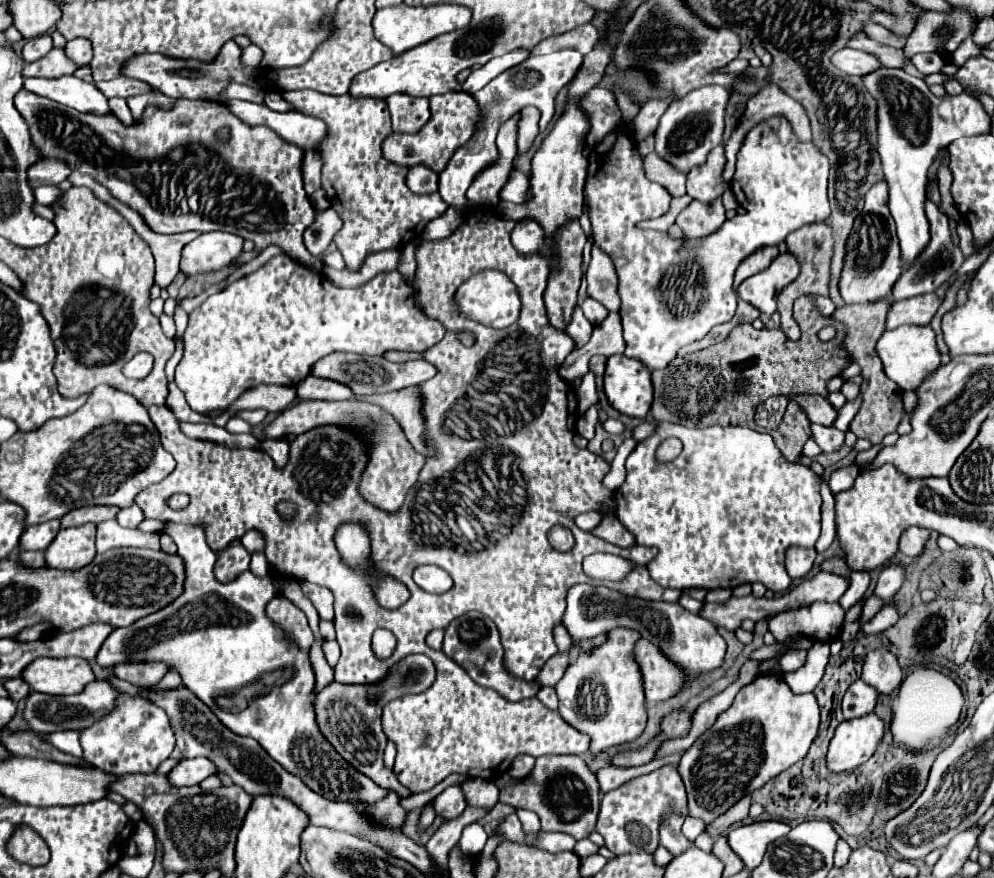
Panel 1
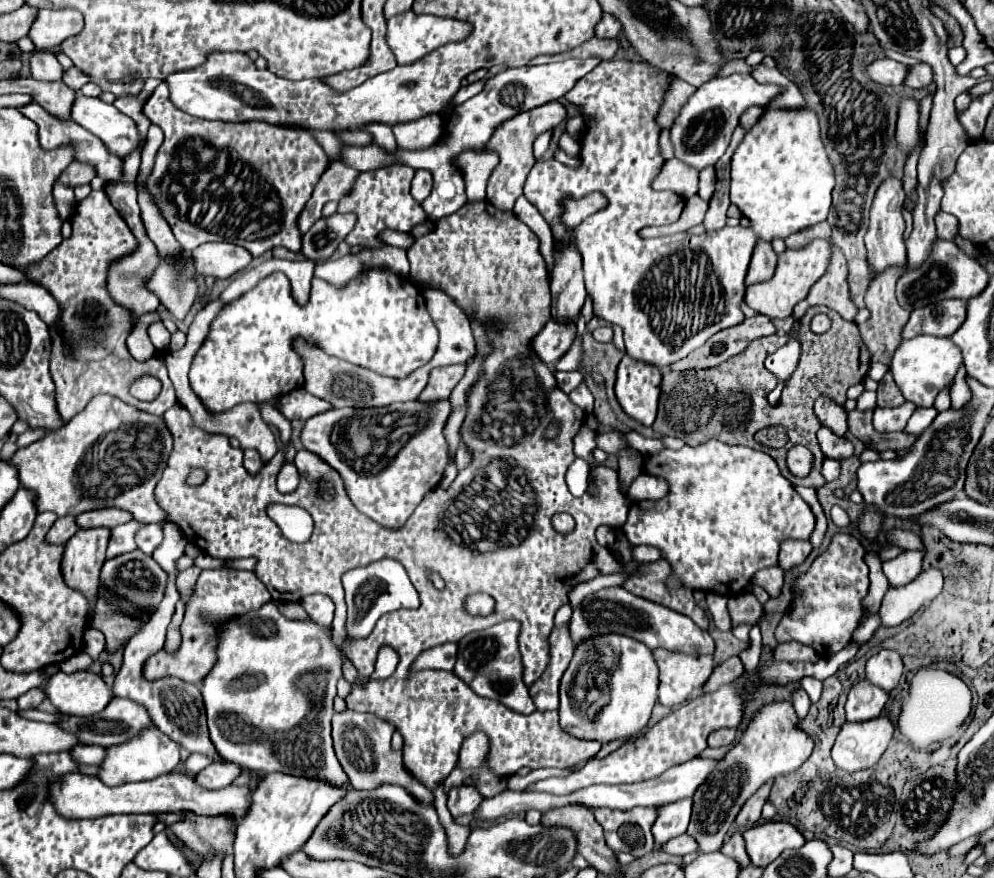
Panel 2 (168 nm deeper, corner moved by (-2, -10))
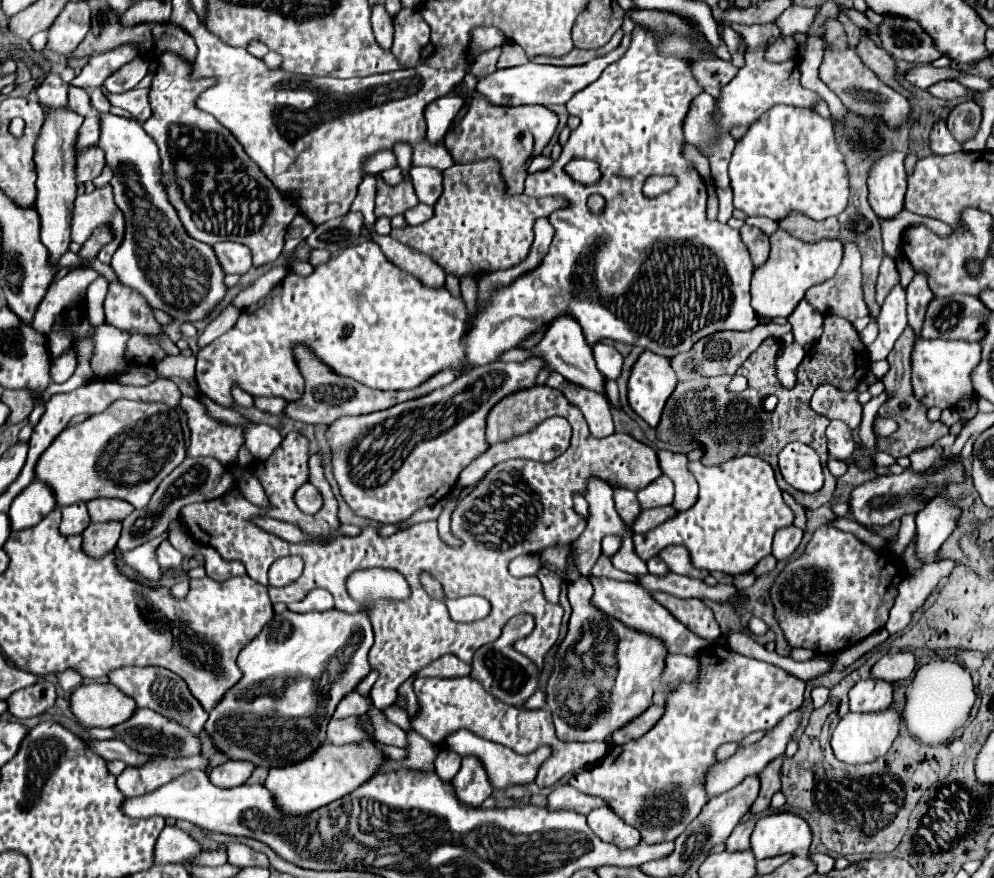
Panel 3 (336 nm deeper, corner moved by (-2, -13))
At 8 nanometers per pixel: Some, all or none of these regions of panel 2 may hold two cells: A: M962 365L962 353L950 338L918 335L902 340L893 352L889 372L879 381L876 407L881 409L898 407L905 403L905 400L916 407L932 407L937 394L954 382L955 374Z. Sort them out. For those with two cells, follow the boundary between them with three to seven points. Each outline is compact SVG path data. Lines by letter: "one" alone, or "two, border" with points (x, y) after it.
A: two, border (889, 370), (900, 393), (906, 399)

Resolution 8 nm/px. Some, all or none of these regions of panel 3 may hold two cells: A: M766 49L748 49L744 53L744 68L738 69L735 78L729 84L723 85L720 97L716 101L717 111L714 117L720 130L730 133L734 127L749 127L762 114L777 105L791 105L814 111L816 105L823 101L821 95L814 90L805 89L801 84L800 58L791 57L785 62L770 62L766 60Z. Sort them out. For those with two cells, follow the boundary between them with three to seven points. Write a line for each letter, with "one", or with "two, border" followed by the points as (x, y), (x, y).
A: one

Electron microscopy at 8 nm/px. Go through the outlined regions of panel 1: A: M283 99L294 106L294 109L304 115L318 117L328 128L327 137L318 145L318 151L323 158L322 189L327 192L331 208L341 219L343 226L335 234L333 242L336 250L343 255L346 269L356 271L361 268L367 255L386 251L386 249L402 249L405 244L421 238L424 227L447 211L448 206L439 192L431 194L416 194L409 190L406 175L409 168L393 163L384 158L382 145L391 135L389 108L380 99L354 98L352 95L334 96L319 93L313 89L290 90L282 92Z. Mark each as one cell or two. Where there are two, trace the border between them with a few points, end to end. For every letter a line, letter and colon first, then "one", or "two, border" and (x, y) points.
A: one

